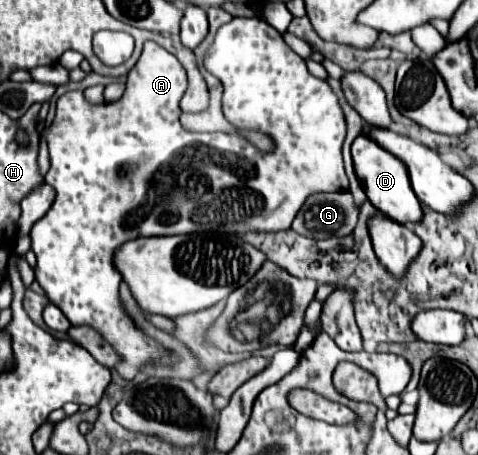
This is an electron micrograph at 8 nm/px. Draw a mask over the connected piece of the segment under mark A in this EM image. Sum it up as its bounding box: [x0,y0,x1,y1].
[30,16,348,382]

